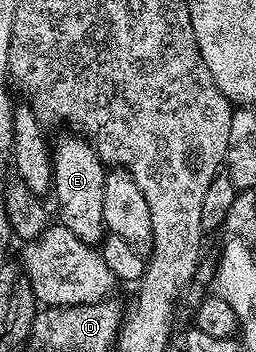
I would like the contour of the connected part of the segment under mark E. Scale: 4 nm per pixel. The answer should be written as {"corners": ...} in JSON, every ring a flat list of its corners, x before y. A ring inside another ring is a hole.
{"corners":[[65,133,52,148,53,185,52,198,57,198,57,211,61,214,60,226,71,229,75,237,84,243,100,244,105,238,103,217,103,185,107,174,107,164,90,145,88,139,77,133]]}

